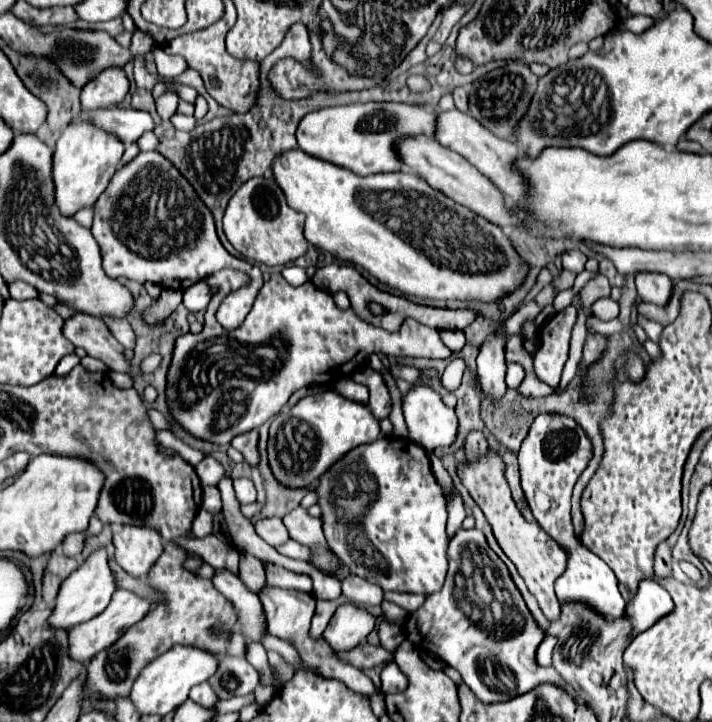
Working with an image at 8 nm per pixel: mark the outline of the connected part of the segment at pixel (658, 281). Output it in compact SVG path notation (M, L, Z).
M638 272L634 282L642 302L666 304L672 294L672 280L660 272Z

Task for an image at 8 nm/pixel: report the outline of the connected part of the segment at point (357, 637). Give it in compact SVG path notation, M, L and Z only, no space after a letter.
M344 604L336 610L332 616L324 640L338 652L348 652L356 648L358 644L366 642L368 634L374 630L376 618L368 614L362 608L356 608L352 604Z

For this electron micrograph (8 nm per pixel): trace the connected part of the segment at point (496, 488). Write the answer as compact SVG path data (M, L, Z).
M486 450L486 454L476 458L476 462L458 464L456 472L458 472L458 478L462 480L462 484L468 488L470 496L482 508L484 516L488 518L488 522L492 526L492 532L494 532L500 548L518 568L518 574L526 582L532 596L538 600L538 606L544 612L544 616L550 622L558 620L560 602L554 594L554 582L566 570L566 560L568 560L566 550L554 538L550 538L546 532L542 532L542 528L538 524L530 524L522 518L520 510L516 508L516 502L510 494L510 486L506 482L506 476L504 476L504 462L496 452Z

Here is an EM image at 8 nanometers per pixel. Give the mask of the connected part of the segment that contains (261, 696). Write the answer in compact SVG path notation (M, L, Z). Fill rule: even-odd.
M258 684L258 688L254 690L254 694L256 694L256 702L260 706L266 706L272 700L272 696L274 696L274 688L266 686L266 684Z

